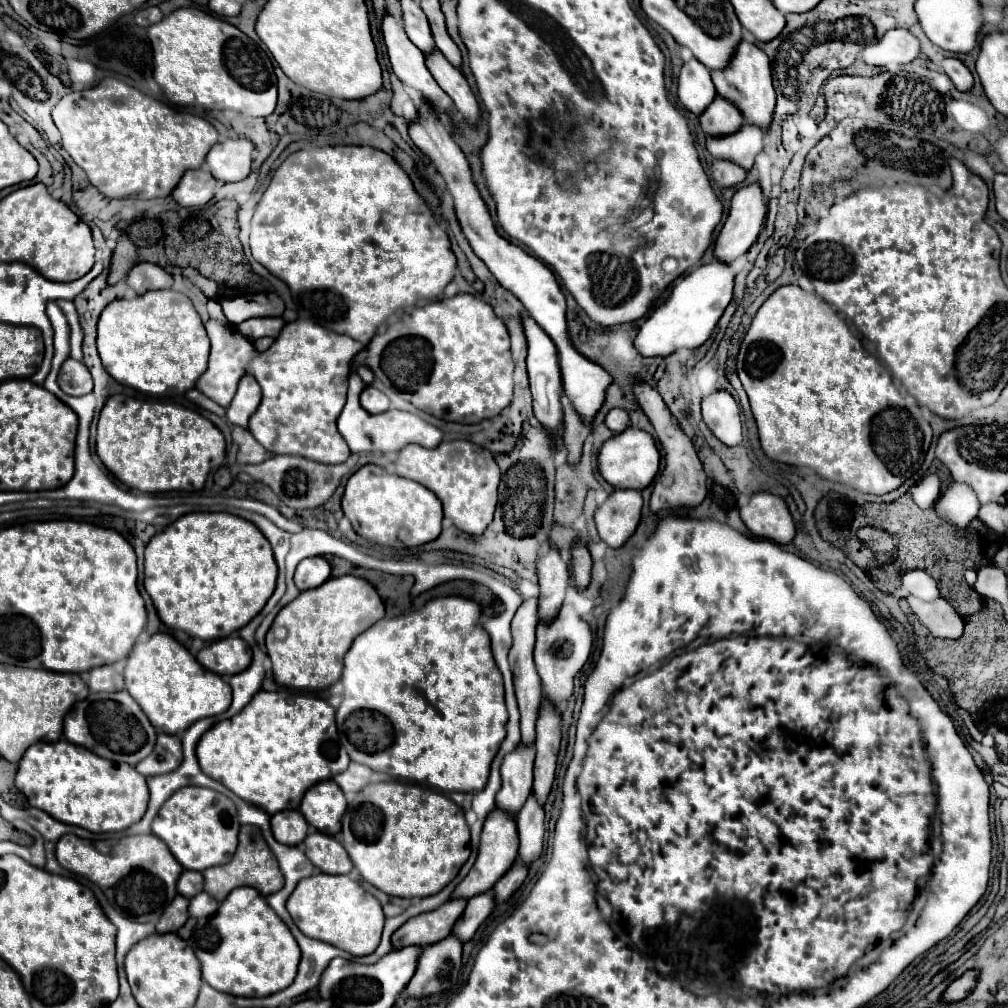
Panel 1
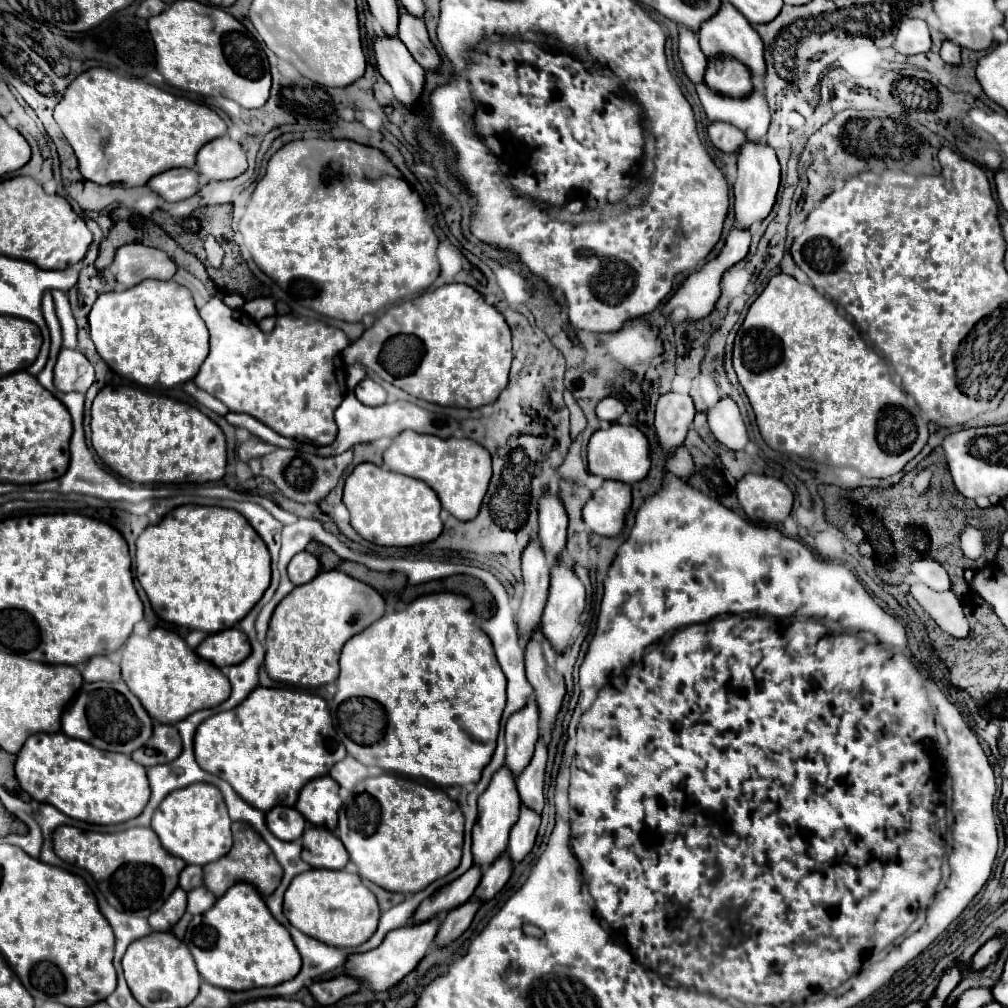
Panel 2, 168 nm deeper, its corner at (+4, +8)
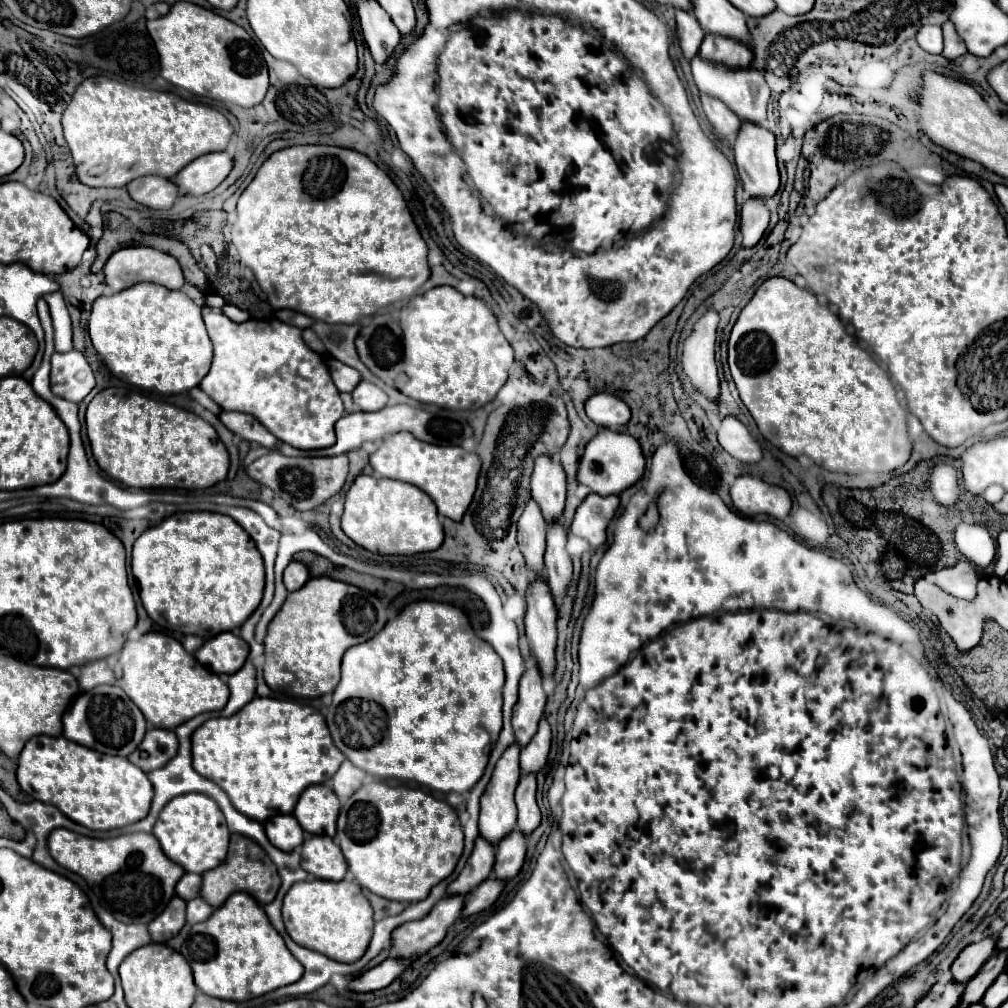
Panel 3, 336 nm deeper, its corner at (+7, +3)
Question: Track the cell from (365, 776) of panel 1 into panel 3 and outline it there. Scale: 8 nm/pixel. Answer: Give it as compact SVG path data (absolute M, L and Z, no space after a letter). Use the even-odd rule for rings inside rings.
M345 759L339 771L331 777L329 785L335 791L335 795L345 803L363 785L363 779L365 779L365 771L357 769L351 761Z

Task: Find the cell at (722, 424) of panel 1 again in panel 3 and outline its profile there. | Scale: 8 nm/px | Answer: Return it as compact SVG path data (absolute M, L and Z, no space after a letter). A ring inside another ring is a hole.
M725 417L717 433L721 447L743 463L759 463L763 459L761 445L751 437L747 427L737 417Z

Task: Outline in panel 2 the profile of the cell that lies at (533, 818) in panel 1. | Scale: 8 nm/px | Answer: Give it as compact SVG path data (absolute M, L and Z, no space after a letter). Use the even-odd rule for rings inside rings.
M542 742L536 744L534 756L528 768L516 778L516 788L520 794L520 802L534 810L536 814L544 808L544 770L546 770L546 746Z

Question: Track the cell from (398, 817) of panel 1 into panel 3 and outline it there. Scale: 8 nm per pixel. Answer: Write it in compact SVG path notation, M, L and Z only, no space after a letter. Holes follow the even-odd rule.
M383 781L365 785L349 797L339 813L337 837L355 881L393 901L425 899L437 883L453 873L463 853L461 823L445 799Z

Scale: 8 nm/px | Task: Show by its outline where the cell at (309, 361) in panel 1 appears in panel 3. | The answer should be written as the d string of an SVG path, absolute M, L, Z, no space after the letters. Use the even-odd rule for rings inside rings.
M207 313L203 315L209 337L213 341L213 349L215 349L215 357L213 357L213 365L211 371L207 373L207 377L201 381L201 389L225 411L243 411L243 413L251 413L253 417L257 417L279 441L295 447L295 449L303 449L303 451L313 451L313 449L323 449L323 447L331 447L335 443L335 423L343 417L343 403L339 397L337 387L333 385L333 379L329 375L329 369L325 365L325 361L321 359L321 355L317 355L315 351L311 351L303 339L301 339L301 329L281 323L279 319L267 319L267 321L259 321L259 319L249 319L245 323L233 323L227 315L223 313ZM287 389L291 391L293 405L275 405L271 401L279 401L279 399L271 399L271 393L275 391L285 391L285 399L281 397L281 401L287 401Z

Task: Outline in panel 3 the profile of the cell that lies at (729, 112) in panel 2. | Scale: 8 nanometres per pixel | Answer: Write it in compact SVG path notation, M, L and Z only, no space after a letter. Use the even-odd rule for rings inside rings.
M697 53L693 57L691 67L693 67L693 79L701 93L713 93L713 97L721 97L721 101L725 101L725 105L729 105L729 109L733 109L739 115L739 119L757 121L757 123L765 121L769 87L767 87L765 77L761 75L761 71L757 71L755 67L731 69L731 67L715 63L715 61L705 61L701 57L701 53Z

